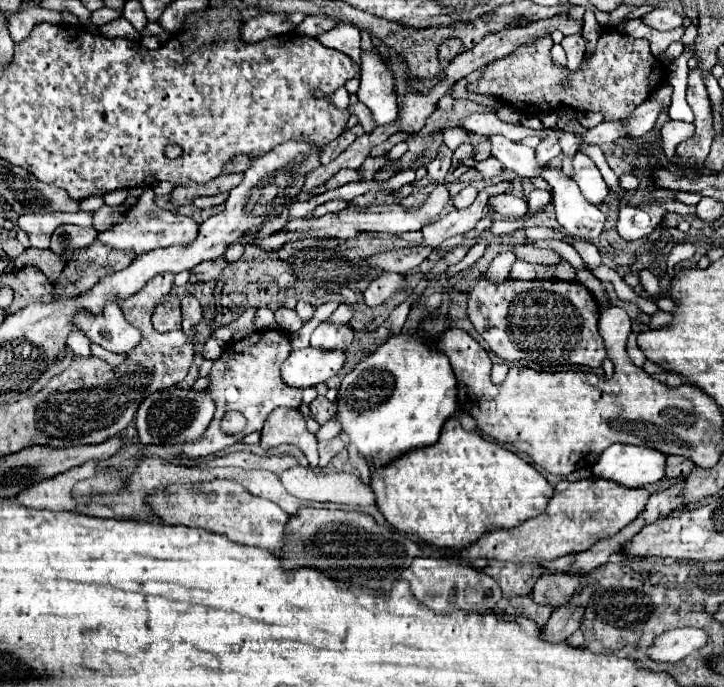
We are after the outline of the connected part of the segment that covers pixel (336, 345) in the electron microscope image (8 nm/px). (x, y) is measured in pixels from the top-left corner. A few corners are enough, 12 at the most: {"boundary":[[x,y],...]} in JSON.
{"boundary":[[321,323],[311,345],[347,349],[353,341],[351,325]]}

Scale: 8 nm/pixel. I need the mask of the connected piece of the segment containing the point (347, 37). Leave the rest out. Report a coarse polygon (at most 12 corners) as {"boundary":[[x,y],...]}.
{"boundary":[[337,23],[317,37],[321,45],[361,61],[355,25]]}

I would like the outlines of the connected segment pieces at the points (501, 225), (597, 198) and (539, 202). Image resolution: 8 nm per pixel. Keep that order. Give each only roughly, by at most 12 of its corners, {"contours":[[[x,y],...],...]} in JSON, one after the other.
{"contours":[[[523,218],[494,221],[493,234],[512,234],[524,229]],[[583,153],[573,159],[573,181],[593,205],[609,191],[597,165]],[[533,189],[527,199],[531,211],[545,207],[551,193]]]}

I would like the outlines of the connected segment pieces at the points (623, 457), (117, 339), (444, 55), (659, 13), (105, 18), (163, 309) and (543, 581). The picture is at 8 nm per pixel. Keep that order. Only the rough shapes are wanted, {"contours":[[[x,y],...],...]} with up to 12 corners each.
{"contours":[[[617,443],[593,475],[625,487],[665,477],[665,453]],[[107,305],[97,317],[75,323],[93,343],[129,353],[141,331],[125,321],[121,307]],[[451,39],[440,45],[438,57],[443,71],[463,53],[463,43]],[[655,7],[641,21],[657,31],[683,25],[669,7]],[[103,7],[93,13],[93,25],[105,25],[121,15],[117,9]],[[159,303],[153,327],[161,333],[181,329],[179,303]],[[543,575],[533,601],[565,607],[579,585],[579,575]]]}

